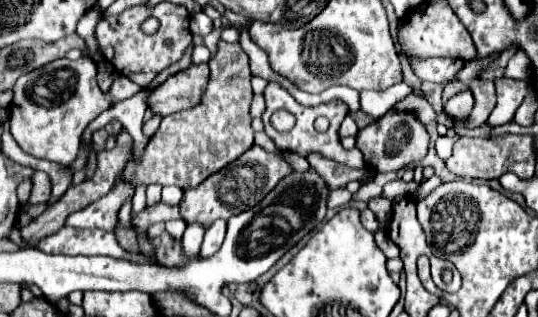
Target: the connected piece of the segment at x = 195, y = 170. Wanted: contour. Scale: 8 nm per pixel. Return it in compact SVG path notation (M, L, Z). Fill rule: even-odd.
M218 44L218 52L208 62L210 82L200 98L200 104L176 114L164 116L158 132L150 138L140 164L128 164L124 176L134 184L174 184L180 188L194 188L210 174L234 162L254 144L252 130L252 86L248 54L238 44Z

